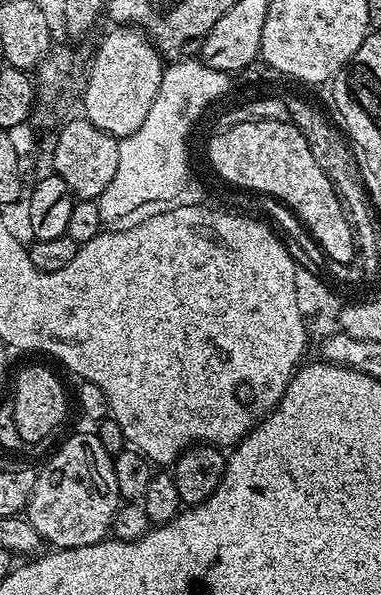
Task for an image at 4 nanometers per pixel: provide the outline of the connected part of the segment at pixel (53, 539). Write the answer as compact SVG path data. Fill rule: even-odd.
M96 433L73 435L37 471L35 489L29 498L27 518L35 533L41 535L46 544L53 549L75 549L76 547L98 546L110 534L113 518L123 500L119 485L115 481L114 456L103 449Z

